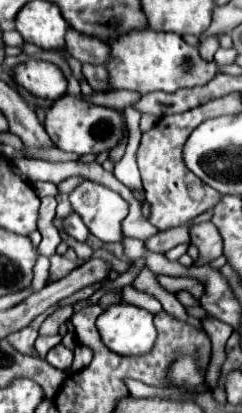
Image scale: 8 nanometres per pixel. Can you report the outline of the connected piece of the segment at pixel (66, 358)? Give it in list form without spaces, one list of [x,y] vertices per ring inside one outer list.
[[[58,344],[58,346],[54,346],[54,348],[46,354],[46,360],[48,360],[54,368],[58,368],[58,370],[68,370],[70,364],[72,364],[72,360],[74,360],[74,356],[72,356],[72,350],[68,350],[66,346]]]

